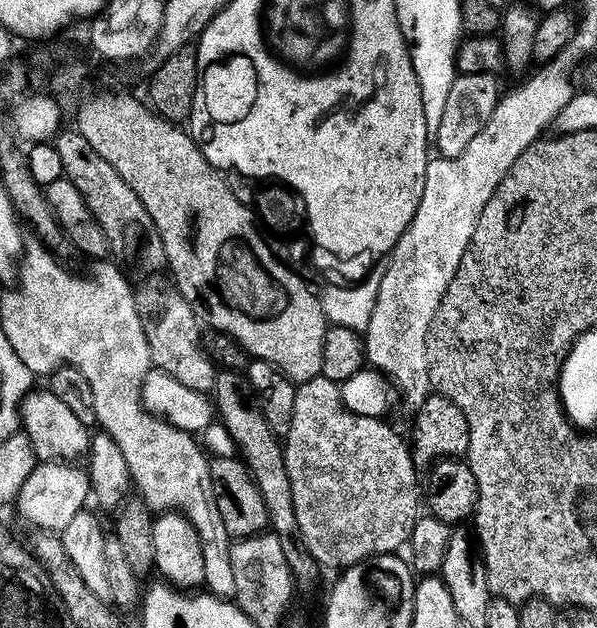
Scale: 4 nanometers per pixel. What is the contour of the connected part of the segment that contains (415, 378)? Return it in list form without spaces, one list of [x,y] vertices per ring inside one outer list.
[[[530,73],[530,78],[522,84],[521,94],[502,93],[498,97],[487,124],[479,128],[479,133],[471,139],[467,148],[463,148],[463,152],[459,152],[459,156],[430,157],[419,208],[403,236],[399,236],[399,240],[389,251],[384,263],[385,271],[377,278],[378,296],[370,322],[363,331],[365,357],[374,371],[380,372],[394,387],[397,385],[405,393],[406,400],[413,408],[420,407],[421,403],[426,401],[428,394],[425,393],[430,393],[431,390],[425,351],[427,328],[435,316],[435,308],[439,308],[439,300],[443,300],[443,292],[447,292],[447,284],[451,284],[451,276],[455,276],[455,268],[459,268],[459,260],[463,260],[463,252],[471,240],[471,232],[475,232],[475,224],[487,200],[491,200],[495,188],[499,188],[499,180],[507,176],[511,164],[515,164],[521,153],[548,131],[545,129],[551,126],[563,104],[567,104],[575,93],[575,87],[557,74],[532,74]]]

